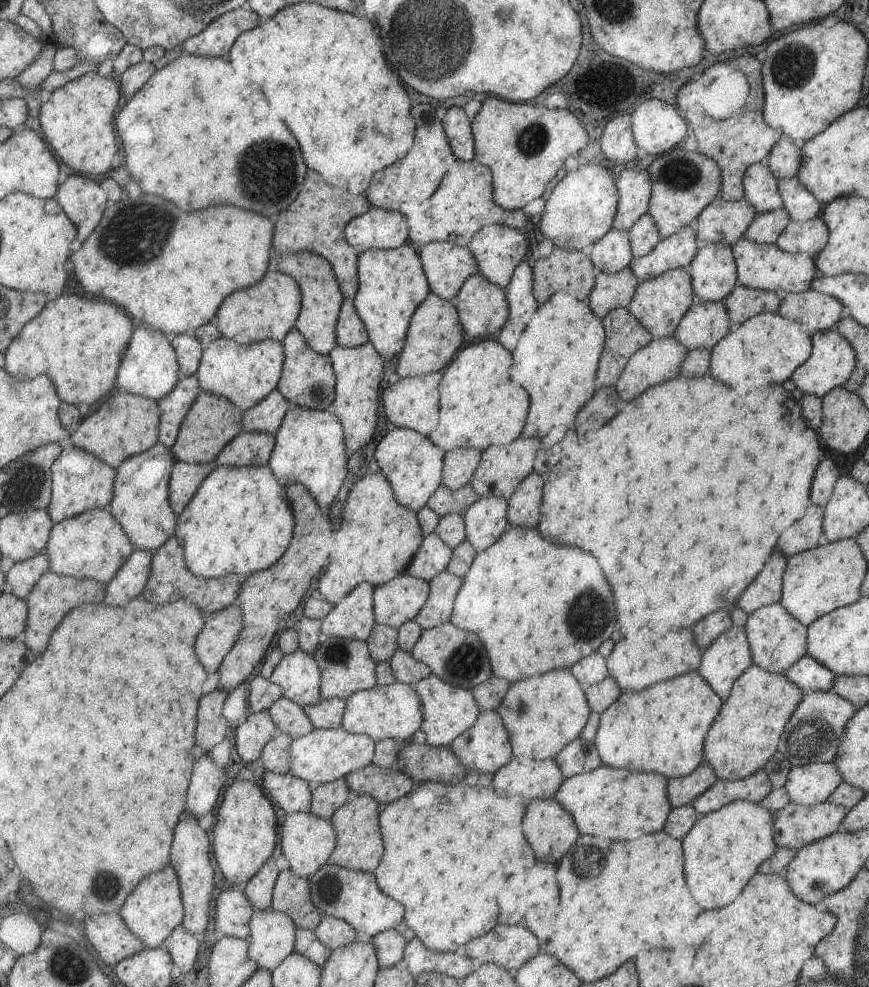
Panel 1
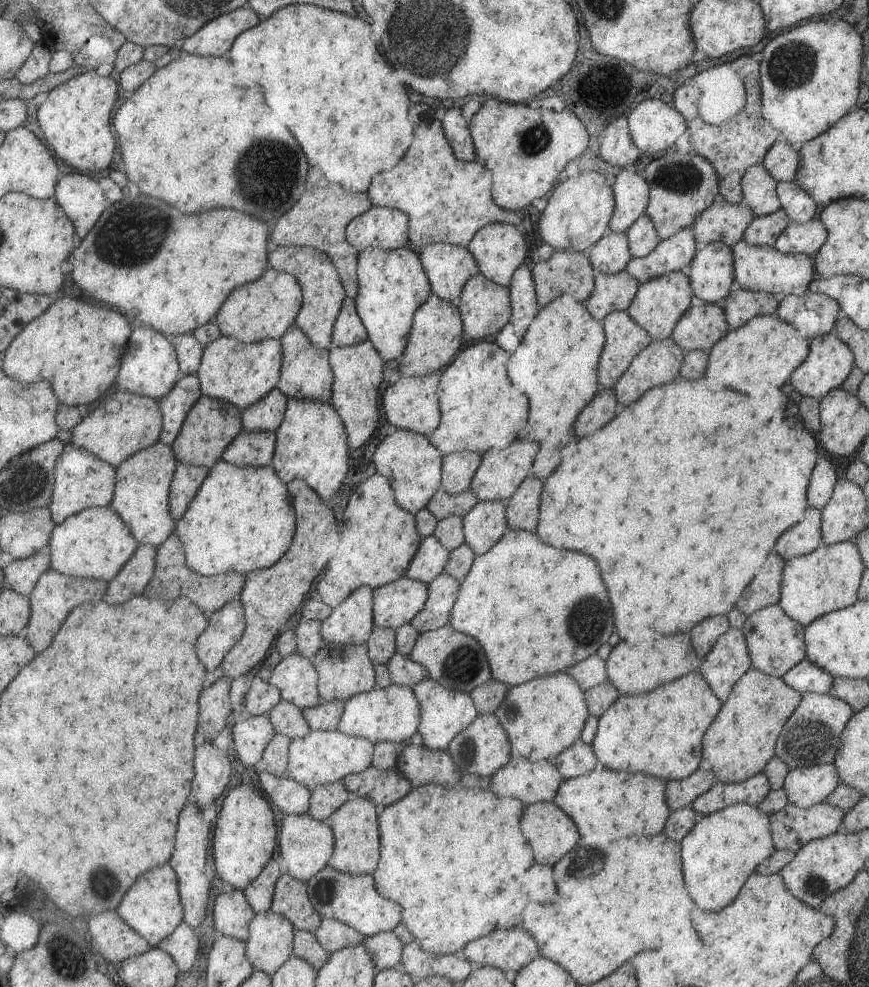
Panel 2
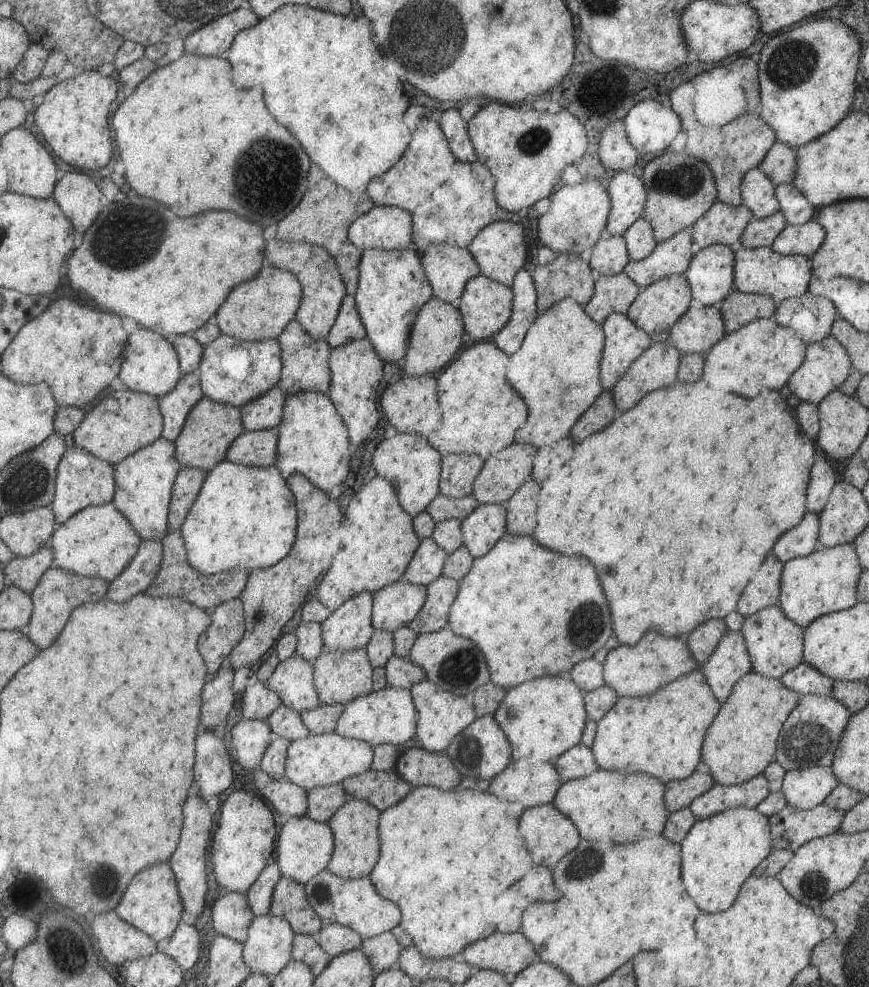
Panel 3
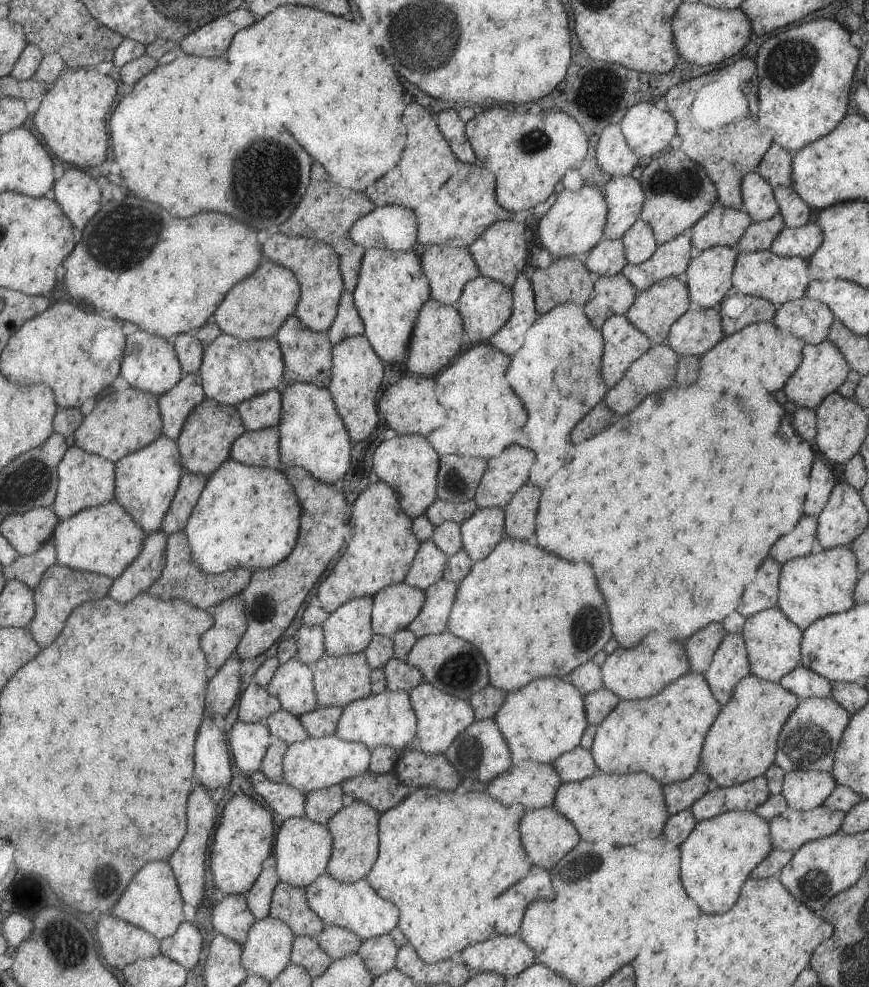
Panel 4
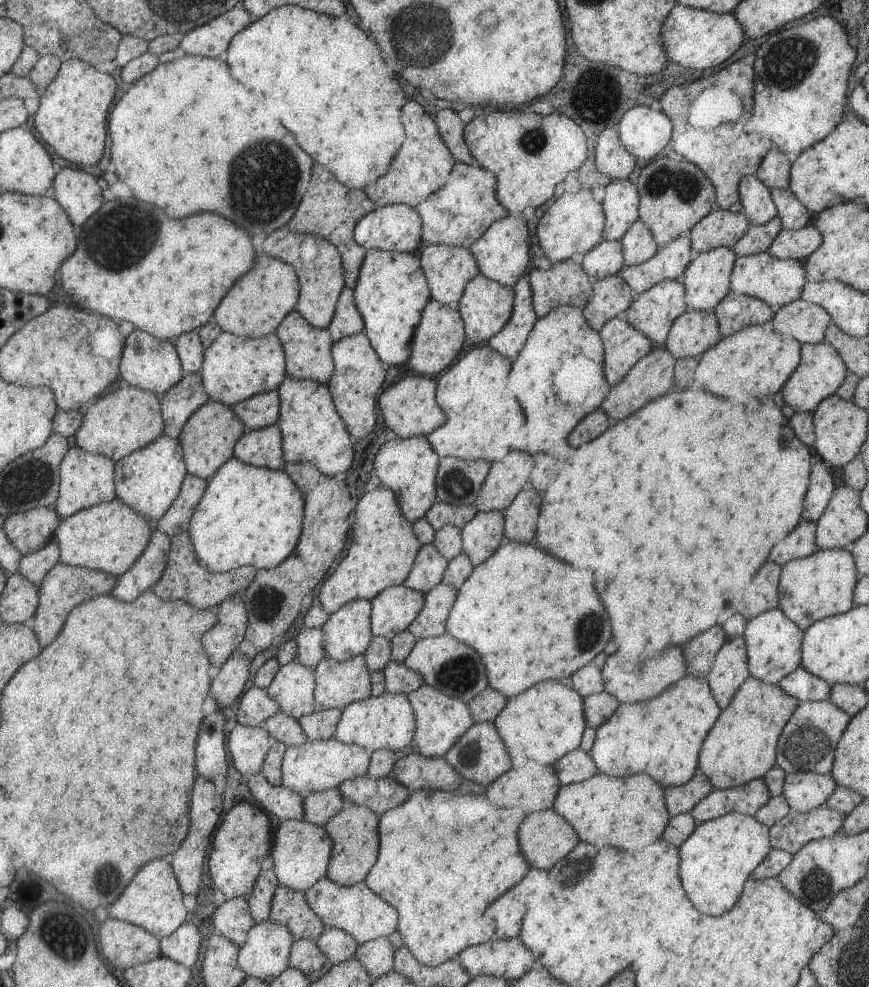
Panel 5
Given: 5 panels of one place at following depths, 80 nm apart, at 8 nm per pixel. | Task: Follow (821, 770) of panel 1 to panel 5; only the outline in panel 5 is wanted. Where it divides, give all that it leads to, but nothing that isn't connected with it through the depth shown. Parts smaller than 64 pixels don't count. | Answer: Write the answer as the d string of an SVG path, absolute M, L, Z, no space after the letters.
M803 771L786 774L782 795L791 811L804 813L821 806L831 796L835 785L830 773Z

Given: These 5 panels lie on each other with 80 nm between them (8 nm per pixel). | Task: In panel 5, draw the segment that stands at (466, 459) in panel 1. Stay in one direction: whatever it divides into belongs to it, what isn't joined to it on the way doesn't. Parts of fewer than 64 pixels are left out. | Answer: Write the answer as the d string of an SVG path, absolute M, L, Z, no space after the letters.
M439 456L434 502L454 507L473 505L489 469L489 461Z

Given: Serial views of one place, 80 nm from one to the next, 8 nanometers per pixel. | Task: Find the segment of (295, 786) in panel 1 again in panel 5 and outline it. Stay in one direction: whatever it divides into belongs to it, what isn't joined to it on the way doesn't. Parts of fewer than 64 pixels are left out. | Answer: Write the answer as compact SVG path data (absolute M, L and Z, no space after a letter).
M262 772L251 775L248 784L259 804L271 814L275 814L279 821L304 820L303 796L297 794L297 791L283 785L273 786Z

